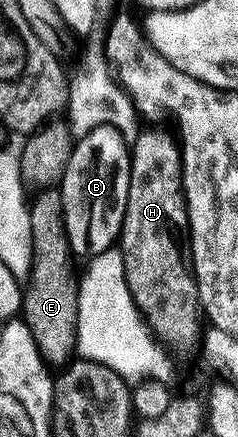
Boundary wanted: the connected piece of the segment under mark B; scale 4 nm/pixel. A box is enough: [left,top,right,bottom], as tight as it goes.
[60,125,132,257]

